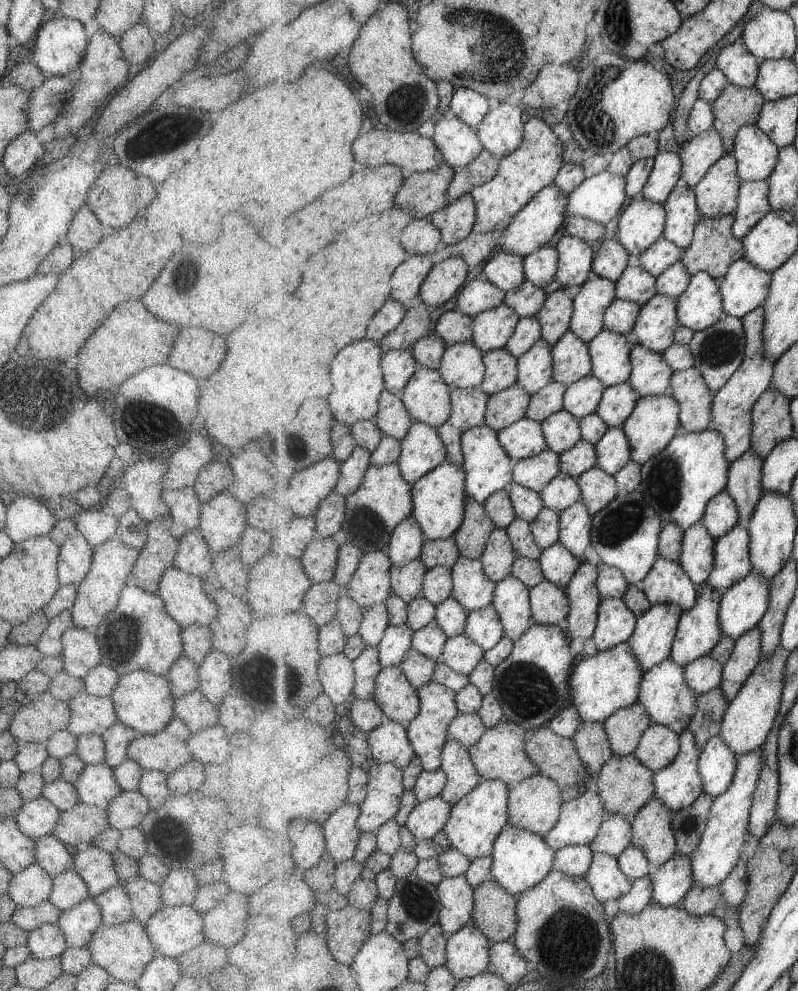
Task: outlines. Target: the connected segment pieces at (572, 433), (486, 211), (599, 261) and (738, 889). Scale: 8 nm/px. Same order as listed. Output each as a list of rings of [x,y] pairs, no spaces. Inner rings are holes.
[[[557,411],[542,422],[548,448],[558,455],[571,450],[582,439],[580,419],[572,412]]]
[[[537,115],[525,123],[524,131],[524,143],[515,152],[499,160],[497,176],[470,192],[476,200],[475,232],[477,233],[503,232],[511,224],[512,218],[541,190],[556,182],[557,175],[564,166],[565,145],[555,134],[553,127],[545,124]]]
[[[617,238],[605,240],[593,261],[593,273],[616,283],[629,266],[629,254],[628,248]]]
[[[749,827],[747,840],[745,840],[745,846],[743,846],[743,852],[741,852],[741,858],[739,858],[739,864],[735,866],[729,878],[721,884],[725,906],[731,906],[731,908],[741,907],[745,902],[747,888],[749,888],[749,880],[747,880],[747,876],[749,876],[749,860],[751,860],[754,853],[755,843]]]

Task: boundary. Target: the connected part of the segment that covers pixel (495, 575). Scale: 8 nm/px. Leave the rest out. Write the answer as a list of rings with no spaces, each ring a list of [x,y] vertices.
[[[497,527],[490,536],[484,556],[481,556],[484,572],[496,584],[513,575],[513,564],[516,563],[516,548],[506,528]]]

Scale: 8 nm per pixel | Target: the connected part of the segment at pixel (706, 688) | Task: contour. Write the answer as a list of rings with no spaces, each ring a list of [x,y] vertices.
[[[707,655],[685,667],[685,680],[698,697],[721,687],[724,680],[724,665]]]

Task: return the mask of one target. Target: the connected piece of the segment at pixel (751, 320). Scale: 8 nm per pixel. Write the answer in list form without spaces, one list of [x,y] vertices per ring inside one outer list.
[[[761,305],[753,312],[742,318],[746,336],[746,355],[744,356],[744,363],[739,367],[739,370],[732,376],[727,384],[720,391],[716,392],[716,398],[713,403],[712,410],[712,424],[713,429],[717,429],[724,437],[726,442],[726,457],[733,462],[740,459],[749,449],[752,448],[752,430],[754,427],[752,412],[753,407],[756,406],[757,401],[773,386],[773,375],[776,362],[771,360],[766,355],[764,349],[764,328],[766,325],[766,308]]]

